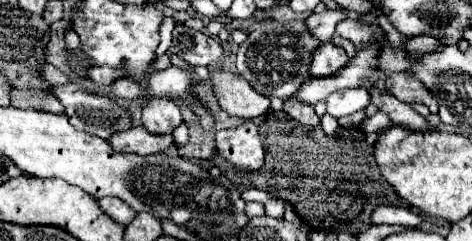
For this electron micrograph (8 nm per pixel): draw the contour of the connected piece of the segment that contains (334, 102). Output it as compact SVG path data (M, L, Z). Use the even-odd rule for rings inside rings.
M348 89L348 91L336 91L326 99L328 113L336 119L352 115L356 111L362 111L370 105L370 93L368 89Z

